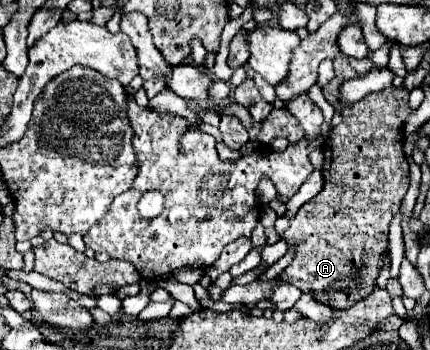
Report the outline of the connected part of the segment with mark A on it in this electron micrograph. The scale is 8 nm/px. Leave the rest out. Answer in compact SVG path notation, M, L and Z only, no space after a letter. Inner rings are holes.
M344 54L334 58L334 78L322 86L324 98L342 114L342 122L334 126L322 146L324 152L324 188L304 204L290 220L288 230L280 236L288 246L294 246L294 260L270 282L250 282L246 286L230 286L222 300L228 304L242 302L254 306L260 300L270 300L278 282L288 282L306 294L312 294L324 306L344 310L366 298L376 286L376 278L384 266L388 252L388 228L400 202L408 190L408 160L402 152L402 126L410 114L406 86L380 90L356 102L348 110L336 106L336 90L340 82L356 78L356 70Z

